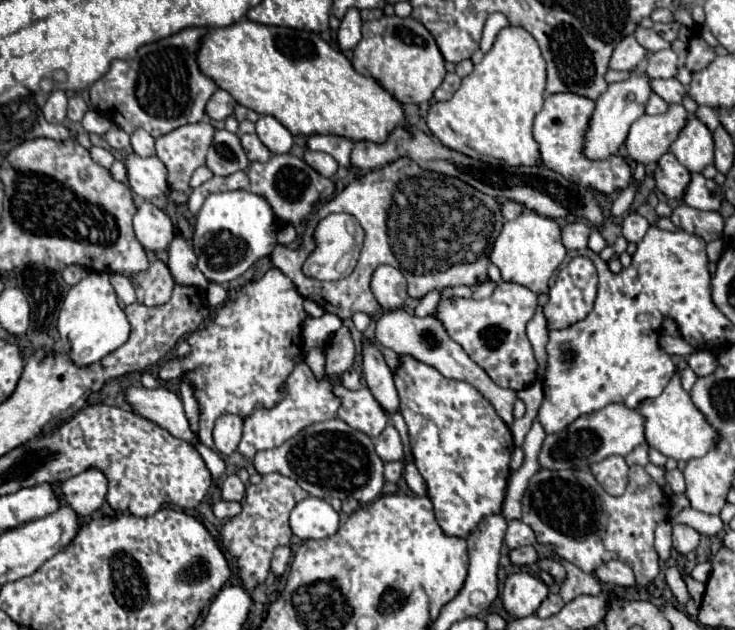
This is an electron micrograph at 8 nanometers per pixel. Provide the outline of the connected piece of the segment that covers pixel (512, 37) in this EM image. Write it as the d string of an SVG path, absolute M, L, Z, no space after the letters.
M505 27L497 35L489 53L483 61L475 65L473 73L467 75L449 101L433 101L427 115L427 125L431 133L449 149L455 149L467 157L475 157L490 165L511 166L537 165L539 145L533 137L533 117L543 107L545 93L545 59L539 51L537 41L523 27Z

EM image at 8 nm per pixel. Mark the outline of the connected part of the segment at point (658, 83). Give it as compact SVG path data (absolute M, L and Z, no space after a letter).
M651 79L651 89L667 103L681 103L687 89L677 79Z

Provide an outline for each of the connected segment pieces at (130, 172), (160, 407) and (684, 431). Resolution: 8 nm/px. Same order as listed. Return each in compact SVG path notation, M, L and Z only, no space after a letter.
M135 153L127 155L127 177L131 189L145 197L163 197L169 193L169 181L167 181L167 167L159 157L137 157Z
M129 387L127 401L133 405L133 409L141 417L167 429L173 437L183 439L193 445L199 441L197 439L199 435L191 429L191 423L185 417L183 403L175 391L167 387L155 389L155 391L145 389L145 387Z
M675 375L669 385L663 389L659 397L641 401L637 407L645 417L645 441L649 447L661 451L665 457L673 457L675 461L689 461L693 457L703 457L717 439L717 431L705 421L699 409L693 405L687 391L683 391L679 375Z

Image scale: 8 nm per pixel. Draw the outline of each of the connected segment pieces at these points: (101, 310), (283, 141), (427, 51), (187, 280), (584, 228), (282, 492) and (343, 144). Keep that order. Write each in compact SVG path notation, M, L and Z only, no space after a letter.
M93 271L89 277L81 279L69 289L59 311L57 329L65 353L69 353L69 357L81 367L99 361L101 355L115 351L127 341L129 321L125 311L117 303L117 293L109 281L109 273Z
M261 115L257 121L257 135L261 143L275 155L287 153L293 145L291 133L271 115Z
M381 17L363 23L363 39L353 49L353 67L377 79L401 103L427 103L445 77L445 59L433 35L413 17Z
M175 235L175 239L169 245L169 261L167 261L173 279L179 285L195 285L201 289L207 289L207 279L197 269L197 257L191 245L181 237Z
M573 221L563 225L561 229L561 239L565 249L583 249L587 247L587 237L589 237L591 227L583 221Z
M279 473L263 475L259 485L249 485L245 495L245 507L239 515L229 519L221 529L223 545L237 557L239 573L243 579L243 587L251 591L257 583L265 581L273 557L273 549L277 545L289 545L291 531L289 531L289 513L297 505L297 501L305 499L307 491L303 491L297 481L283 477Z
M311 135L311 137L307 137L307 149L329 153L341 167L349 165L351 147L353 147L353 141L349 141L345 137L335 137L335 135Z

